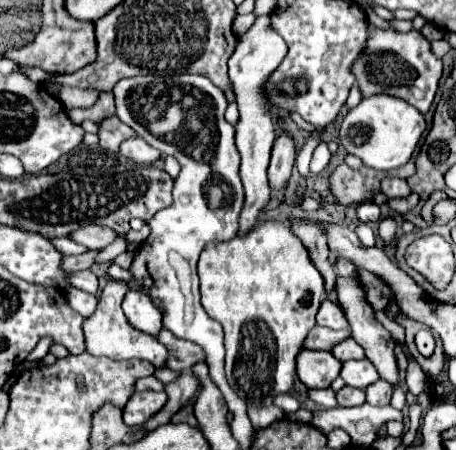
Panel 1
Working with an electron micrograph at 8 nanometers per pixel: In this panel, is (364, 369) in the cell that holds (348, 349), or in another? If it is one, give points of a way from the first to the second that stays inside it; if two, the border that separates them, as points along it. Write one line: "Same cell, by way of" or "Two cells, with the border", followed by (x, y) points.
Two cells, with the border (343, 363), (353, 359), (363, 360), (365, 357)

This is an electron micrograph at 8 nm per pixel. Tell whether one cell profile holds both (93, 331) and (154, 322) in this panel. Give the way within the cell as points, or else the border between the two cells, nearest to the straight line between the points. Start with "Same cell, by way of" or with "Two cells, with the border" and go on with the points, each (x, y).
Two cells, with the border (129, 289), (127, 289), (121, 305), (128, 322), (136, 330), (157, 337)

